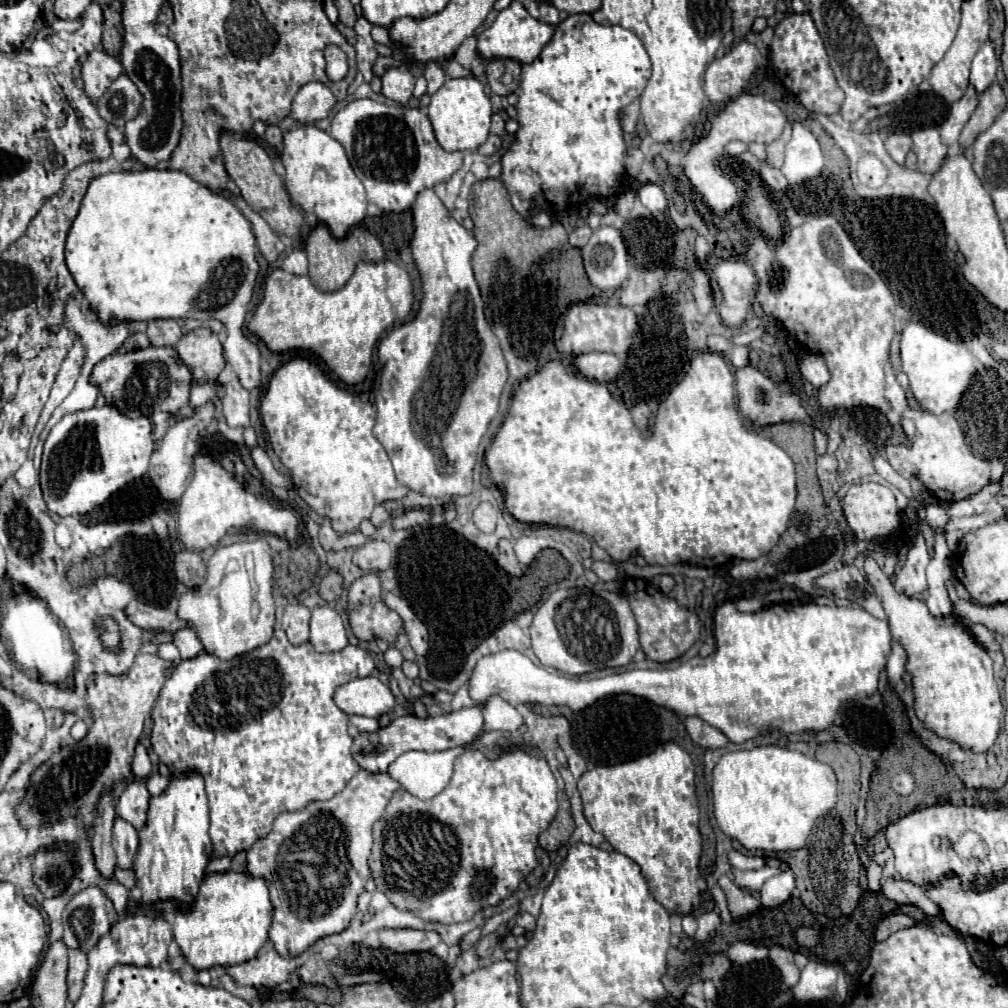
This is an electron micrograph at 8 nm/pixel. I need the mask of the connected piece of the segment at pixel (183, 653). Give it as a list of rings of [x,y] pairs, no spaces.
[[[184,628],[184,630],[176,632],[172,642],[174,642],[174,644],[176,644],[176,648],[180,650],[180,658],[182,658],[182,660],[194,658],[194,656],[198,656],[198,654],[202,652],[202,644],[198,642],[196,634],[194,634],[192,630],[188,630],[188,628]]]

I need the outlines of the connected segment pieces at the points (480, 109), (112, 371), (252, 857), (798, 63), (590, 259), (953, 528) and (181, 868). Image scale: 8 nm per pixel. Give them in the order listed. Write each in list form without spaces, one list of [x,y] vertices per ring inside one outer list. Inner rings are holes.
[[[452,78],[432,96],[428,106],[428,118],[432,122],[438,144],[448,152],[476,150],[482,146],[490,134],[492,106],[484,92],[484,86],[476,78]]]
[[[148,346],[146,350],[132,352],[114,352],[92,368],[90,380],[98,386],[108,404],[116,404],[116,408],[120,408],[124,416],[132,418],[142,414],[152,416],[154,412],[176,414],[188,404],[192,388],[192,374],[178,358],[178,352],[174,348],[162,346]]]
[[[360,770],[348,786],[338,792],[328,802],[312,802],[304,810],[284,812],[274,820],[268,836],[260,838],[246,852],[246,874],[252,878],[262,878],[270,890],[270,902],[274,906],[274,916],[268,932],[272,948],[284,958],[296,958],[308,950],[316,940],[344,932],[354,914],[356,900],[364,890],[364,884],[370,880],[368,856],[372,848],[372,824],[384,814],[384,808],[390,796],[400,788],[396,780],[388,774],[372,774]]]
[[[808,12],[804,14],[786,14],[778,26],[774,28],[774,38],[768,52],[768,62],[776,70],[778,78],[782,78],[784,86],[796,96],[796,100],[810,112],[816,114],[838,114],[844,92],[836,86],[836,78],[828,64],[828,54],[824,48],[824,42],[814,26],[814,20]],[[782,70],[782,74],[780,74]]]
[[[600,226],[582,248],[588,280],[598,290],[614,290],[628,276],[628,252],[620,230]]]
[[[982,490],[974,496],[968,496],[964,500],[958,500],[948,506],[950,522],[944,526],[948,546],[955,552],[958,549],[958,542],[964,538],[966,532],[982,528],[990,522],[996,522],[1006,516],[1006,508],[998,504],[998,500],[992,496],[992,490]]]
[[[184,774],[170,778],[168,790],[150,800],[148,820],[138,832],[140,848],[134,862],[134,874],[140,890],[140,902],[150,904],[166,898],[180,902],[194,901],[204,878],[204,870],[212,858],[208,826],[208,800],[202,776]]]

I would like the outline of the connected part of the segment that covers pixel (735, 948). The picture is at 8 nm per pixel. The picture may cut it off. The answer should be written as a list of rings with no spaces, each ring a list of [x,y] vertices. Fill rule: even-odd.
[[[734,942],[726,956],[730,958],[732,964],[740,966],[740,964],[750,964],[754,960],[764,960],[768,956],[768,950],[764,946],[756,946],[756,944],[748,944],[748,942]]]

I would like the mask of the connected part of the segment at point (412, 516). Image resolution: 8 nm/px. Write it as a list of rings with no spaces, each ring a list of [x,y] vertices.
[[[404,510],[392,523],[396,530],[408,529],[417,526],[426,526],[430,522],[430,514],[426,510]]]

